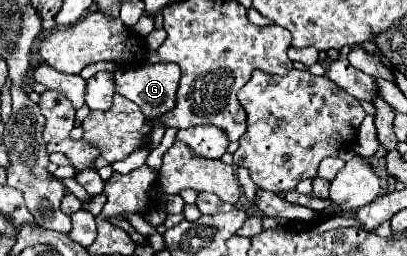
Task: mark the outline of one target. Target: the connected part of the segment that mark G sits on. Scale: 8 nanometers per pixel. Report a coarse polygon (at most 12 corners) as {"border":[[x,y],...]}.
{"border":[[173,62],[117,70],[115,92],[153,124],[151,148],[157,122],[177,104],[181,68]]}

